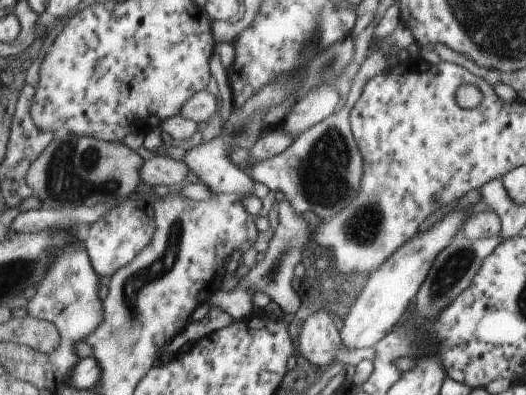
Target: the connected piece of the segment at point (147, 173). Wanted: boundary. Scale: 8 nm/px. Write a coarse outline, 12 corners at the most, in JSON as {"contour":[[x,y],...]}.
{"contour":[[155,153],[144,161],[140,179],[149,186],[184,185],[184,161]]}

